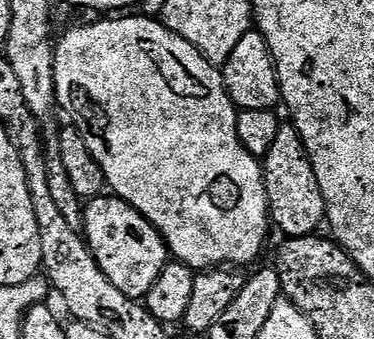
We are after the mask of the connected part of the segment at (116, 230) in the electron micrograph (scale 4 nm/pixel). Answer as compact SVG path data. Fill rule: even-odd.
M107 193L98 195L84 206L83 221L87 244L98 260L99 268L103 270L105 277L109 277L109 281L113 281L113 285L117 285L117 289L121 289L121 293L125 293L130 299L142 300L146 297L149 289L153 289L153 281L157 281L157 277L169 262L167 245L163 242L160 232L141 212L133 209L133 205Z

